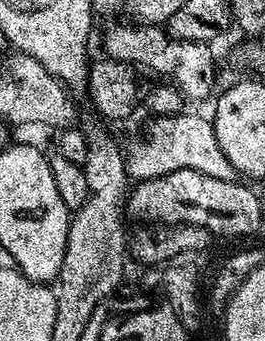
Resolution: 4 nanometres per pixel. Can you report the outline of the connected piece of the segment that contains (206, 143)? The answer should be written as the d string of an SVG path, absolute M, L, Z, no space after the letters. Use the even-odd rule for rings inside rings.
M183 112L170 116L157 116L150 126L150 135L138 142L125 155L126 172L131 179L145 180L156 176L168 176L168 172L195 170L204 176L216 176L216 180L235 181L239 177L237 168L224 156L216 140L214 123L209 117Z

